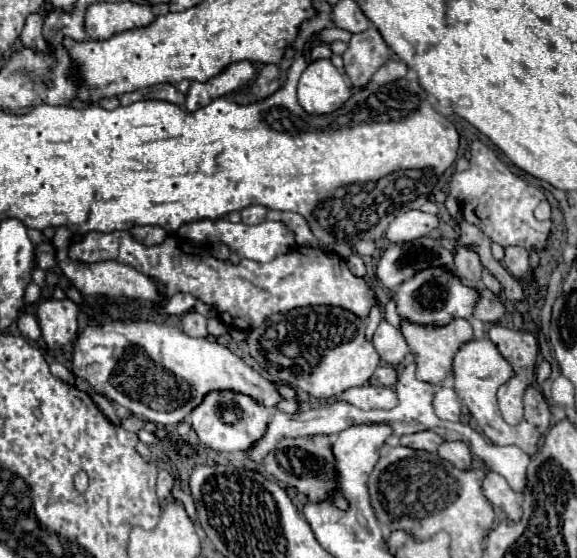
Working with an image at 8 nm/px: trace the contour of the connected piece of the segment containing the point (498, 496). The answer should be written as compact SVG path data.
M489 471L487 477L485 477L485 481L483 481L483 493L485 493L485 497L487 497L495 507L503 509L505 515L507 515L511 521L519 521L519 519L521 519L521 515L523 515L521 499L509 489L507 481L505 481L501 475Z

